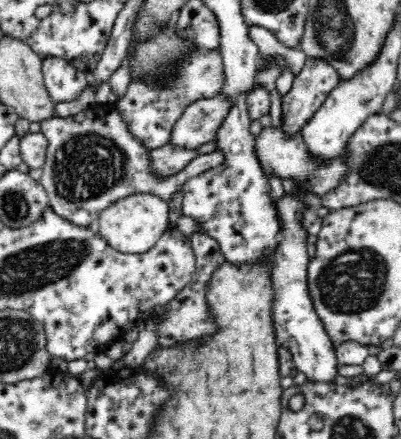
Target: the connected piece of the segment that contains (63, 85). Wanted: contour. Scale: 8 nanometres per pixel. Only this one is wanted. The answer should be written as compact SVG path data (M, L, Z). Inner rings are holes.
M48 55L42 63L43 80L54 103L72 101L90 85L90 77L69 65L66 60Z

